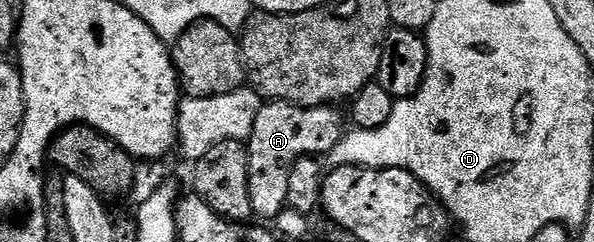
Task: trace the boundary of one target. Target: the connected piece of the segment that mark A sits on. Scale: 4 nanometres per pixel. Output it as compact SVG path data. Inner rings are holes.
M270 100L261 103L260 109L258 110L258 118L254 118L254 130L248 136L246 141L246 147L248 150L248 185L250 186L250 206L252 207L253 217L268 220L264 222L275 221L276 216L284 211L288 207L288 187L290 186L290 170L294 166L294 162L298 162L298 158L303 156L315 156L317 158L323 157L330 150L334 150L334 146L338 146L338 142L344 136L346 131L346 125L344 125L344 116L340 113L341 109L336 106L329 106L327 108L303 108L297 104L287 104L281 100Z

